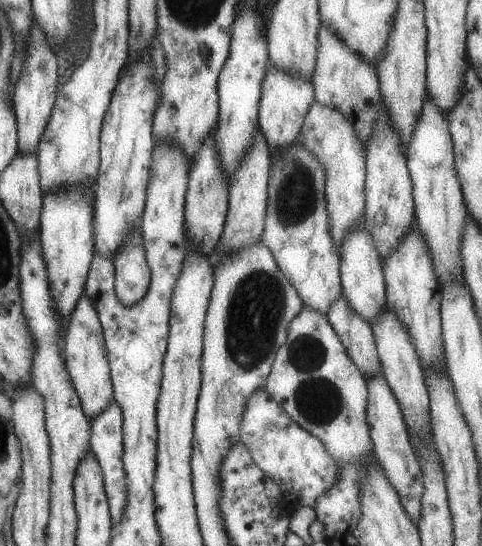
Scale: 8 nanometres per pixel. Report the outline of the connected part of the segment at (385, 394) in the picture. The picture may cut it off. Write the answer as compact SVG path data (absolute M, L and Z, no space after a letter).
M375 372L365 379L367 389L367 406L365 420L369 429L369 436L373 445L373 457L384 470L388 483L398 494L399 502L405 509L407 518L417 524L421 514L421 495L423 494L422 474L417 462L414 449L409 441L407 425L383 373Z

